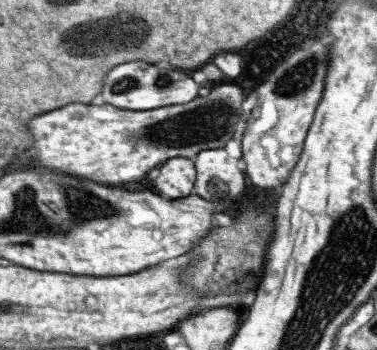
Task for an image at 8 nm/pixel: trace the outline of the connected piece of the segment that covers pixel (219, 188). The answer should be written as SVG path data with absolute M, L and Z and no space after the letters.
M216 148L197 152L192 160L195 167L195 180L191 189L192 195L198 195L206 201L224 199L226 193L230 197L242 195L242 191L244 191L244 174L240 159L228 156L224 148Z

